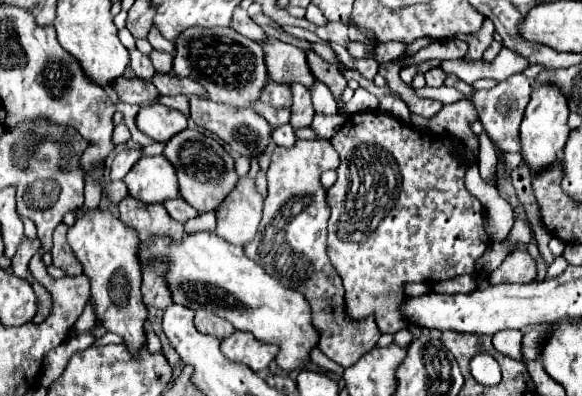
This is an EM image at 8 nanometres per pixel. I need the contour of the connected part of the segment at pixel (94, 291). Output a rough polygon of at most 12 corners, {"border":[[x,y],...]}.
{"border":[[110,211],[76,217],[68,243],[96,317],[146,343],[138,233]]}

